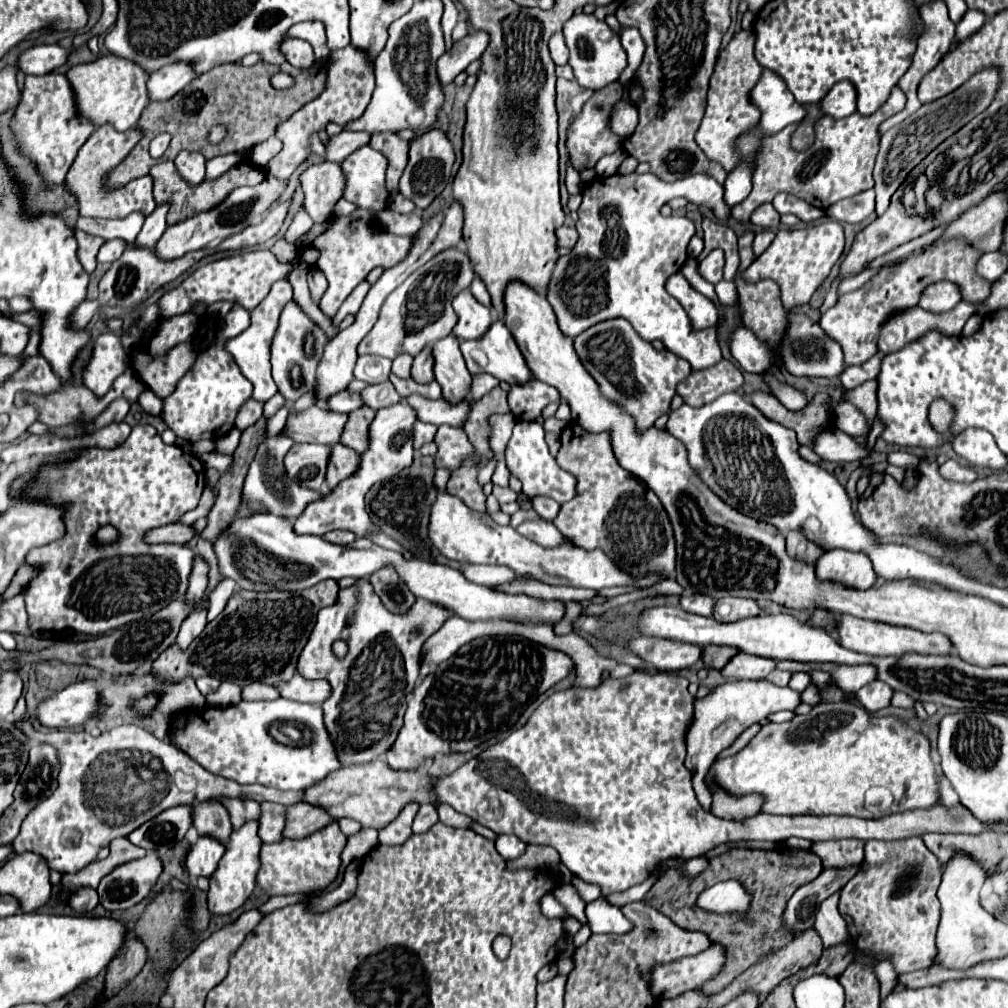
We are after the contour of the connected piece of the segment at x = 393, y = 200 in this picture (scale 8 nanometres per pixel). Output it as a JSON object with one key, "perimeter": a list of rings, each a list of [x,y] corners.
{"perimeter":[[[400,193],[390,195],[390,199],[388,199],[386,207],[388,207],[388,209],[392,209],[392,211],[396,211],[396,213],[402,213],[402,215],[408,215],[408,213],[412,213],[412,211],[414,211],[414,203],[412,203],[412,201],[408,201],[408,199],[404,199]]]}

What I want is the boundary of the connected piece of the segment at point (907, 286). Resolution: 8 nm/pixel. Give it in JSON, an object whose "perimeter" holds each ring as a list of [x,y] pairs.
{"perimeter":[[[948,241],[948,245],[940,245],[936,249],[930,249],[922,255],[908,259],[902,265],[884,269],[880,271],[880,275],[876,275],[872,281],[868,281],[868,285],[864,285],[856,293],[848,293],[840,297],[836,305],[822,315],[820,327],[824,329],[824,333],[828,333],[828,337],[832,337],[842,347],[846,365],[860,365],[878,353],[876,347],[878,331],[882,323],[888,319],[888,315],[892,315],[894,309],[906,309],[918,305],[920,293],[924,291],[926,285],[936,283],[940,279],[948,279],[960,285],[966,301],[976,303],[976,299],[980,301],[986,299],[990,293],[990,283],[974,273],[974,265],[978,257],[980,253],[976,253],[970,245],[964,245],[960,241]]]}

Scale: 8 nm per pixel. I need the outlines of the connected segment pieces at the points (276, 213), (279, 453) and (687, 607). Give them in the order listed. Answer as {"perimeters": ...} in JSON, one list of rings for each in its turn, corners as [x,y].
{"perimeters":[[[[288,201],[278,205],[276,209],[270,211],[270,215],[264,217],[262,223],[254,225],[254,227],[248,227],[244,231],[244,247],[256,247],[256,245],[262,245],[264,241],[268,241],[270,237],[274,237],[278,233],[278,229],[282,227],[282,221],[286,217],[286,211],[288,211]]],[[[276,435],[276,437],[268,437],[260,449],[256,451],[256,457],[250,465],[250,471],[248,471],[248,477],[244,481],[244,491],[242,491],[242,497],[248,499],[248,501],[260,501],[268,507],[270,513],[274,515],[284,515],[284,517],[290,517],[290,519],[296,519],[302,509],[306,507],[306,503],[314,501],[316,497],[320,497],[318,491],[310,491],[306,487],[300,487],[298,483],[292,483],[286,473],[284,473],[284,467],[282,467],[282,459],[284,455],[288,453],[288,449],[294,445],[294,441],[286,435]]],[[[692,595],[692,597],[682,597],[680,599],[680,607],[688,613],[696,613],[696,615],[704,615],[710,617],[712,615],[712,607],[714,607],[714,599],[708,595]]]]}

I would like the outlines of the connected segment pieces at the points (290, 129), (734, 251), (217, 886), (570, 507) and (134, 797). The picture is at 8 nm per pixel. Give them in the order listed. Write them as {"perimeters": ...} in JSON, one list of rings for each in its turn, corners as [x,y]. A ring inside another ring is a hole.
{"perimeters":[[[[344,47],[338,51],[332,51],[332,71],[328,71],[328,79],[324,83],[324,91],[308,101],[308,105],[300,107],[288,121],[282,121],[282,125],[276,127],[274,137],[278,137],[282,141],[282,151],[278,155],[274,155],[270,159],[270,175],[274,177],[282,177],[288,179],[292,175],[292,171],[308,157],[310,147],[308,147],[308,135],[312,131],[320,131],[322,127],[326,127],[328,121],[334,121],[338,125],[344,125],[352,119],[358,119],[372,95],[374,89],[374,73],[372,73],[372,65],[366,61],[366,55],[360,53],[354,47]]],[[[703,218],[702,229],[704,249],[696,260],[700,262],[710,251],[721,248],[725,254],[726,272],[723,272],[724,280],[732,281],[740,264],[738,237],[731,228],[718,225],[717,222],[708,218]]],[[[248,821],[246,825],[242,825],[240,829],[234,829],[228,843],[226,843],[226,853],[218,863],[218,869],[212,873],[210,877],[210,891],[208,891],[208,909],[214,915],[228,915],[234,909],[238,909],[240,905],[244,905],[244,901],[250,897],[250,893],[254,891],[254,881],[256,881],[256,873],[260,869],[260,849],[262,849],[262,841],[258,835],[258,821]]],[[[574,421],[566,425],[560,433],[560,451],[556,455],[558,465],[576,477],[576,497],[564,503],[552,521],[566,537],[572,537],[572,543],[582,549],[604,549],[620,569],[632,573],[632,577],[648,577],[652,573],[660,573],[660,577],[672,577],[676,567],[676,541],[672,533],[672,523],[664,505],[652,489],[648,489],[642,481],[632,477],[612,453],[612,443],[608,441],[608,433],[584,433],[580,425]]],[[[30,717],[18,721],[18,727],[28,737],[48,743],[58,751],[60,773],[56,791],[22,821],[20,833],[14,839],[14,851],[40,853],[48,861],[48,867],[60,873],[80,871],[92,863],[98,851],[110,845],[112,839],[126,837],[142,823],[176,805],[192,805],[222,795],[254,799],[258,803],[276,801],[286,807],[304,801],[302,791],[288,793],[264,785],[236,785],[236,781],[216,777],[196,765],[186,753],[180,753],[168,741],[156,739],[138,725],[122,725],[98,737],[92,737],[86,731],[40,733],[34,729]],[[94,761],[96,781],[90,783],[90,765]]]]}

